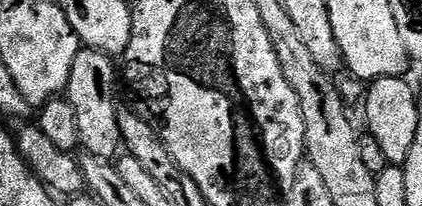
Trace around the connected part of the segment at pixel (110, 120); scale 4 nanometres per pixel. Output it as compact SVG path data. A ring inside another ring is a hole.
M84 47L74 59L74 67L70 67L66 90L66 99L74 106L78 115L80 149L107 161L112 161L122 149L116 114L116 77L118 81L118 65L113 58L97 49Z

